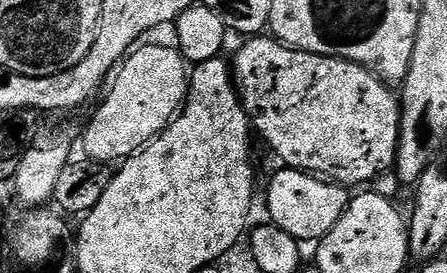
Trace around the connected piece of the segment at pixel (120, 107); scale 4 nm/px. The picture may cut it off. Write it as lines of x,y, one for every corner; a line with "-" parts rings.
171,44
142,46
132,49
123,59
110,83
111,91
109,86
94,107
95,115
83,134
83,150
87,153
84,155
90,161
119,164
132,154
138,154
148,142
167,129
187,101
189,66
180,51

